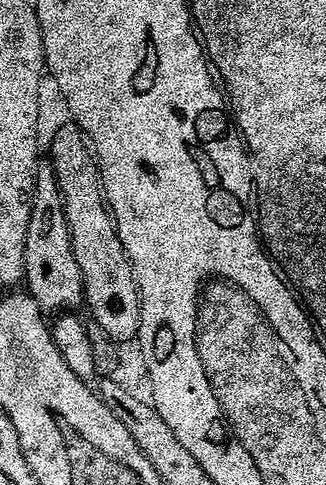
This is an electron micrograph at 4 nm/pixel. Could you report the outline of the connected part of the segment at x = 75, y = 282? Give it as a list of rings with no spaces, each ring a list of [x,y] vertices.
[[[41,164],[36,169],[30,228],[26,232],[24,276],[27,293],[45,312],[76,312],[85,305],[82,268],[78,264],[78,256],[74,256],[74,240],[70,232],[70,220],[66,220],[62,188],[50,164]]]

